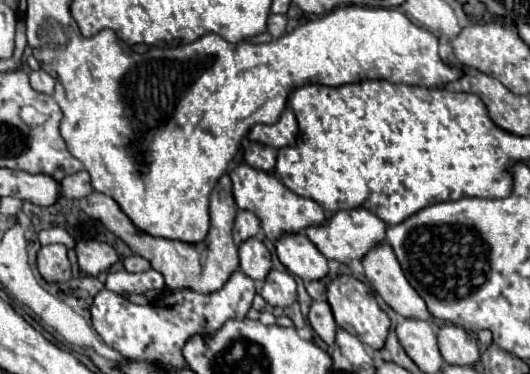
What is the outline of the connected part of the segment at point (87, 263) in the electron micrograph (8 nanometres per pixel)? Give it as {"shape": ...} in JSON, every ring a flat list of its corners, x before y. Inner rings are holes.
{"shape":[[79,241,75,251,77,251,81,271,93,277,111,269,119,261,117,251,111,245,101,241]]}

